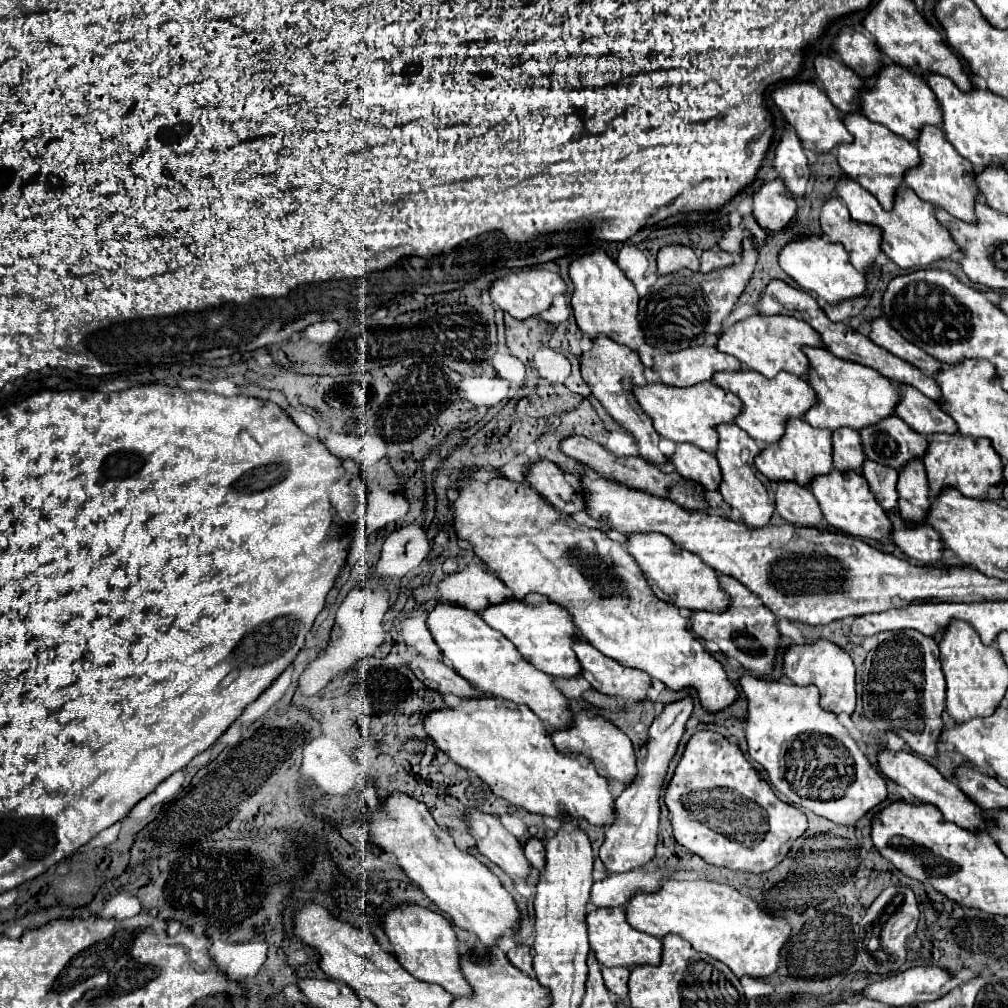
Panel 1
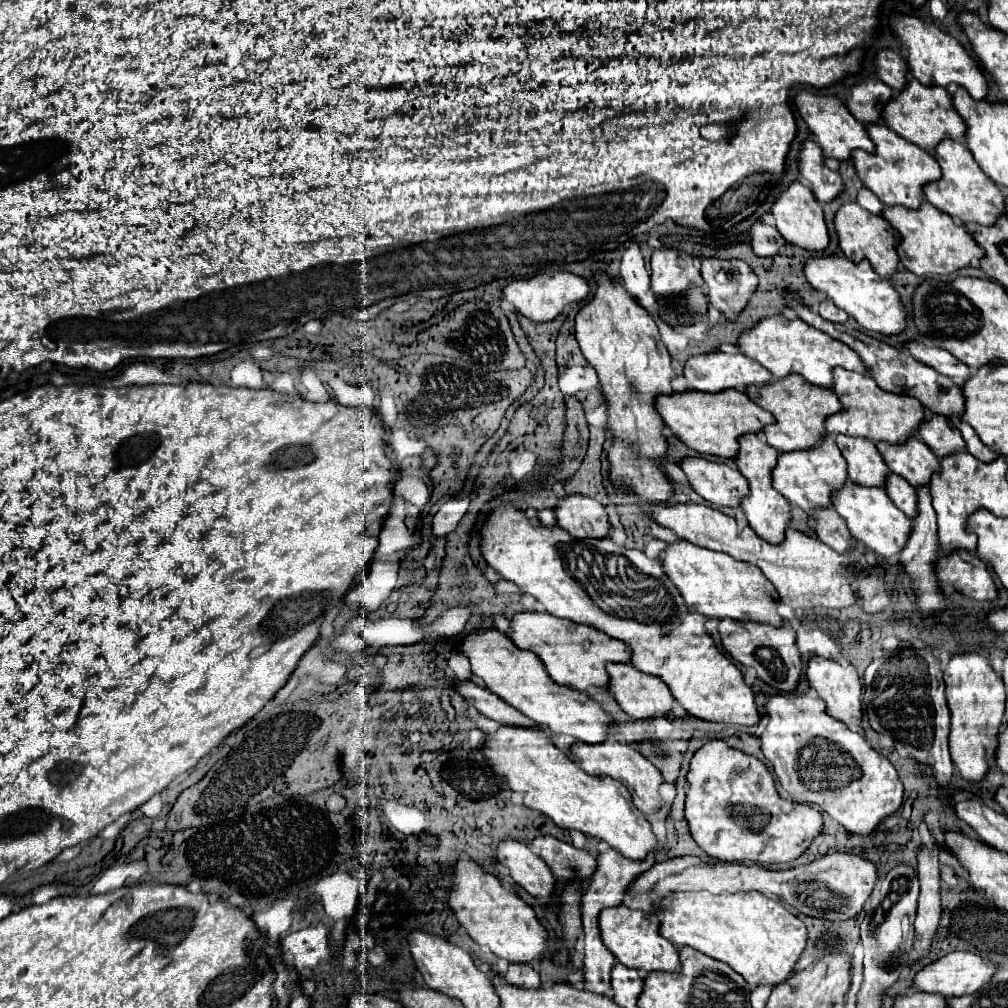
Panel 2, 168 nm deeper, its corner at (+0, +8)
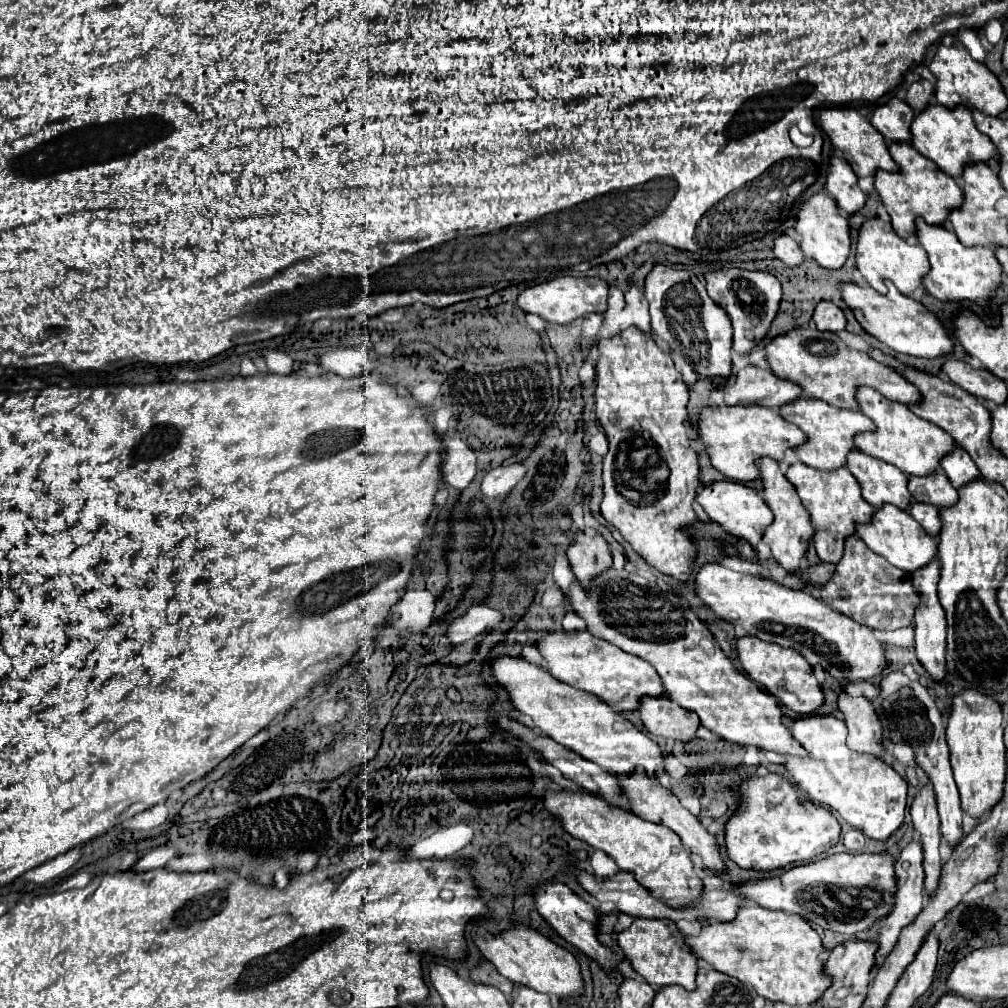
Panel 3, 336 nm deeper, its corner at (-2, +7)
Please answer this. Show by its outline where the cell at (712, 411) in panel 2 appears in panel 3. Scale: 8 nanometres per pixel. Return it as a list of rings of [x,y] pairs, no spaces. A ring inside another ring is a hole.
[[[728,406],[728,408],[706,408],[700,416],[700,440],[712,460],[712,466],[720,470],[728,480],[734,482],[756,482],[760,480],[758,458],[772,458],[782,462],[786,450],[794,450],[806,442],[806,434],[786,422],[778,410],[764,406]]]

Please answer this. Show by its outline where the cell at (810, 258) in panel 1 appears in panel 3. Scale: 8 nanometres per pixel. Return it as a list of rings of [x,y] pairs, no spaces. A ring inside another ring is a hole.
[[[886,282],[886,286],[888,286],[888,294],[878,294],[876,290],[862,288],[858,284],[842,286],[844,302],[852,308],[860,326],[870,336],[874,336],[876,340],[880,340],[882,344],[886,344],[888,348],[892,348],[894,352],[900,352],[900,354],[910,354],[910,356],[928,358],[928,360],[944,358],[944,356],[952,354],[954,340],[950,338],[950,332],[940,322],[940,318],[934,312],[930,312],[922,302],[900,294],[892,282]]]

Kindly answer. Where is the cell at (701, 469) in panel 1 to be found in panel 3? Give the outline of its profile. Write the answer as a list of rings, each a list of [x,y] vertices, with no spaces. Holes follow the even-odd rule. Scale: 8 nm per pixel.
[[[714,482],[714,484],[708,484],[702,490],[698,490],[696,500],[706,510],[706,514],[710,516],[712,522],[718,522],[730,536],[748,542],[754,550],[756,550],[760,538],[764,536],[764,530],[774,520],[774,514],[768,510],[768,504],[764,502],[764,498],[746,484]]]

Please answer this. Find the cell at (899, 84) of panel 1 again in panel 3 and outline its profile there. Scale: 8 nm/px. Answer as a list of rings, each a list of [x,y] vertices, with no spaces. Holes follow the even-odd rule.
[[[930,104],[926,110],[916,114],[912,122],[912,144],[922,156],[936,162],[938,168],[952,178],[962,176],[962,170],[974,162],[988,164],[994,160],[994,146],[990,146],[990,140],[984,134],[978,134],[978,130],[974,130],[972,112],[966,106],[948,110],[946,106]]]

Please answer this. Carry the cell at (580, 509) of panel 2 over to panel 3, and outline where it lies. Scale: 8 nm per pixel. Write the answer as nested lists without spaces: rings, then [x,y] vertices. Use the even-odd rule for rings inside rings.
[[[584,532],[576,534],[576,540],[566,554],[582,590],[590,590],[590,582],[612,566],[610,548],[600,534],[596,536],[588,536]]]

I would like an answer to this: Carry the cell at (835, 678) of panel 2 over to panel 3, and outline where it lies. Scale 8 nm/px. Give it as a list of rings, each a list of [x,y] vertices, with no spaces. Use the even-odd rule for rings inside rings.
[[[842,692],[838,696],[838,708],[846,720],[848,726],[848,746],[850,750],[858,754],[872,754],[876,758],[882,758],[884,754],[884,728],[880,724],[880,718],[874,710],[874,706],[864,696],[850,696]]]

